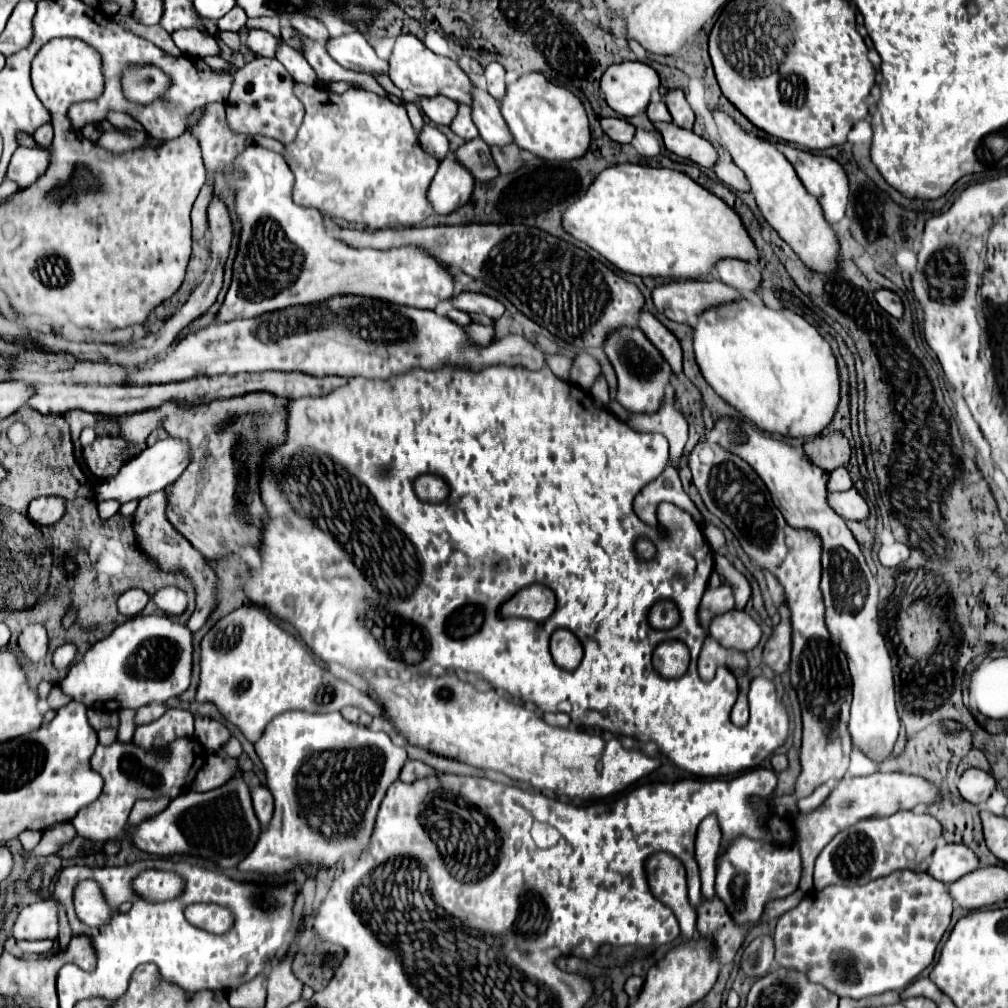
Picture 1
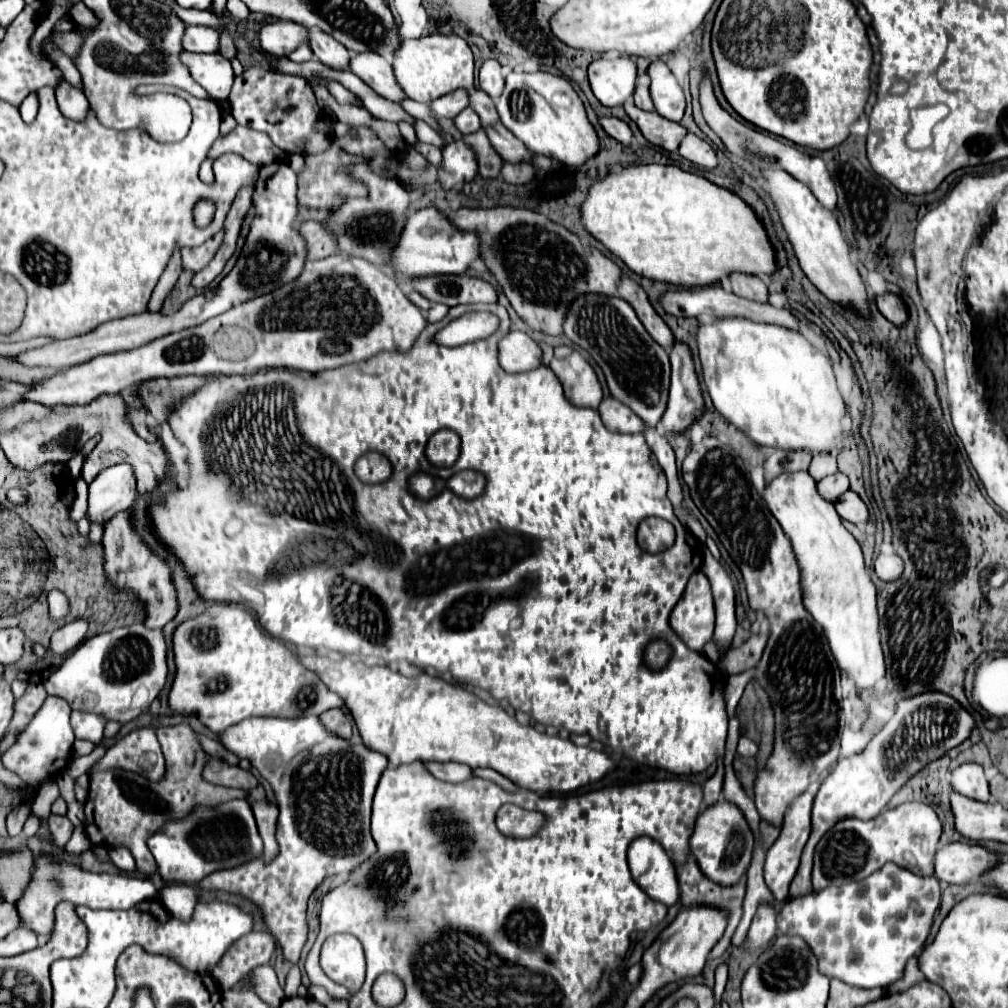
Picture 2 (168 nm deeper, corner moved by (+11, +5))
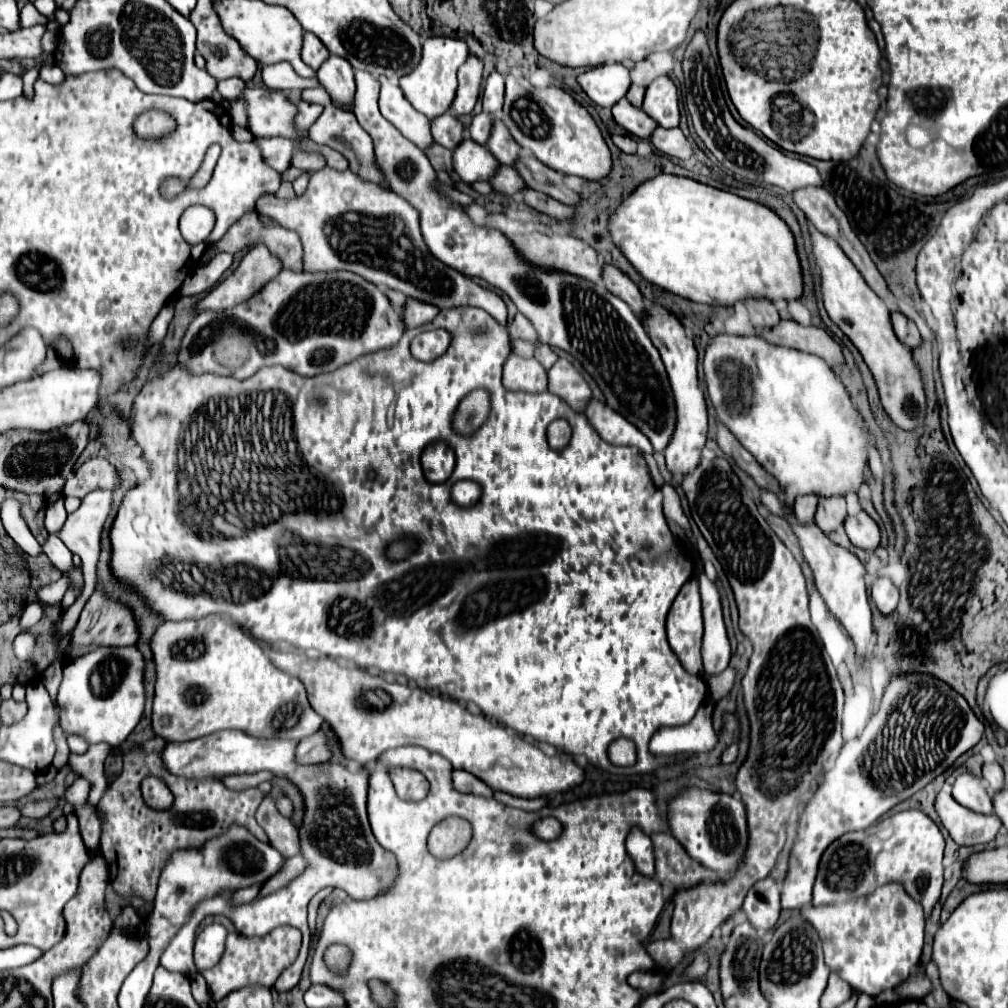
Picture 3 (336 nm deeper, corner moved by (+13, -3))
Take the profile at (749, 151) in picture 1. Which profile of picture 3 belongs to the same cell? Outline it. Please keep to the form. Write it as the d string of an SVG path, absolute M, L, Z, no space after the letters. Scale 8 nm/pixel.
M807 227L811 237L811 251L815 257L815 263L819 267L821 277L821 293L823 293L823 305L827 309L827 315L833 323L851 339L851 343L859 349L865 363L869 365L877 387L881 395L883 407L893 419L895 425L899 425L905 431L911 431L919 425L923 425L925 417L925 395L923 385L919 377L919 369L915 367L911 359L911 351L895 337L889 321L889 309L887 305L867 287L865 279L859 275L855 265L843 255L843 249L827 235L819 233L815 227Z

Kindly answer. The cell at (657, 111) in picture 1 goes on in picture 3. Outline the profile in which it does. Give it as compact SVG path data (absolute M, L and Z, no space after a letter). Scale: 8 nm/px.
M631 85L629 93L627 93L627 99L639 109L641 103L643 103L643 95L645 95L645 87L643 85Z

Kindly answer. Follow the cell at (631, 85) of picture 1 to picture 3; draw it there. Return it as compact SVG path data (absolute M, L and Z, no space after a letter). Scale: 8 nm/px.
M619 63L599 65L577 77L583 91L599 105L611 109L629 91L631 77L629 71Z

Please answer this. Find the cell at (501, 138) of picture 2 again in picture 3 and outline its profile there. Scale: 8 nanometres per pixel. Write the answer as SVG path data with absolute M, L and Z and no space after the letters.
M519 155L519 159L515 161L515 171L523 177L527 187L541 191L549 197L555 197L557 201L561 201L565 205L579 203L579 195L563 183L563 175L555 173L553 169L549 169L547 165L543 165L535 157Z

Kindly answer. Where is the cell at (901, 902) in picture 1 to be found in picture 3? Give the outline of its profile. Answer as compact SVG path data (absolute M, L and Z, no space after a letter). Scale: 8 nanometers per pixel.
M887 883L871 895L845 903L801 909L799 915L819 933L827 967L859 993L877 997L905 981L919 963L925 937L925 911L899 883Z

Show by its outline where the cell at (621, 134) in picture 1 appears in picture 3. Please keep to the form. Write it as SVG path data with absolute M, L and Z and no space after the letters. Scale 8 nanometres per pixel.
M611 135L611 139L623 153L635 153L635 149L637 149L635 139L629 135Z

